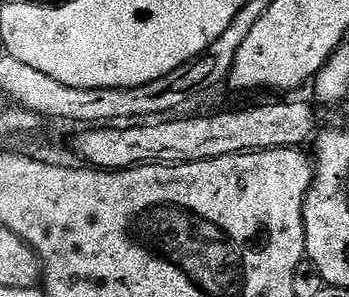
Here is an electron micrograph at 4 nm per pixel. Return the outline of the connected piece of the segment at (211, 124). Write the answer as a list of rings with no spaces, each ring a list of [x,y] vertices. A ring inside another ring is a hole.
[[[292,100],[289,104],[260,104],[257,108],[240,108],[237,112],[216,112],[213,116],[192,116],[189,120],[172,119],[176,118],[136,122],[131,126],[88,126],[77,134],[74,151],[85,165],[119,170],[134,168],[137,164],[183,164],[190,160],[233,156],[239,152],[295,148],[303,145],[303,140],[311,141],[317,131],[311,106],[300,100]]]

